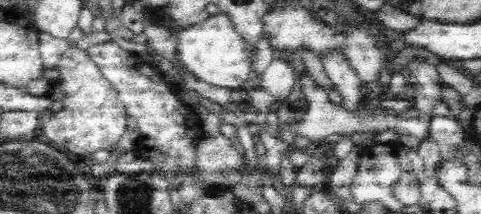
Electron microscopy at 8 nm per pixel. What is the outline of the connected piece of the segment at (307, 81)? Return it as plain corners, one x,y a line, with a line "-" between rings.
305,67
301,70
301,74
298,77
299,88
301,93
303,93
303,98
307,101
307,108
300,121
289,124
289,130
291,130
291,134
294,134
296,138
304,138
304,140
308,140
308,142
316,145
324,138
327,138
327,136
331,136
331,134
353,135
357,132
381,129
393,130
393,132
404,135
409,134
419,138
422,142
427,142
431,138
431,122
435,118
435,113
433,112
421,113
413,119
404,119
404,117
401,117
401,114
393,115
373,109
361,113
352,113
345,109
345,107
341,108
332,104
329,101
327,90
313,80
313,76
309,74

